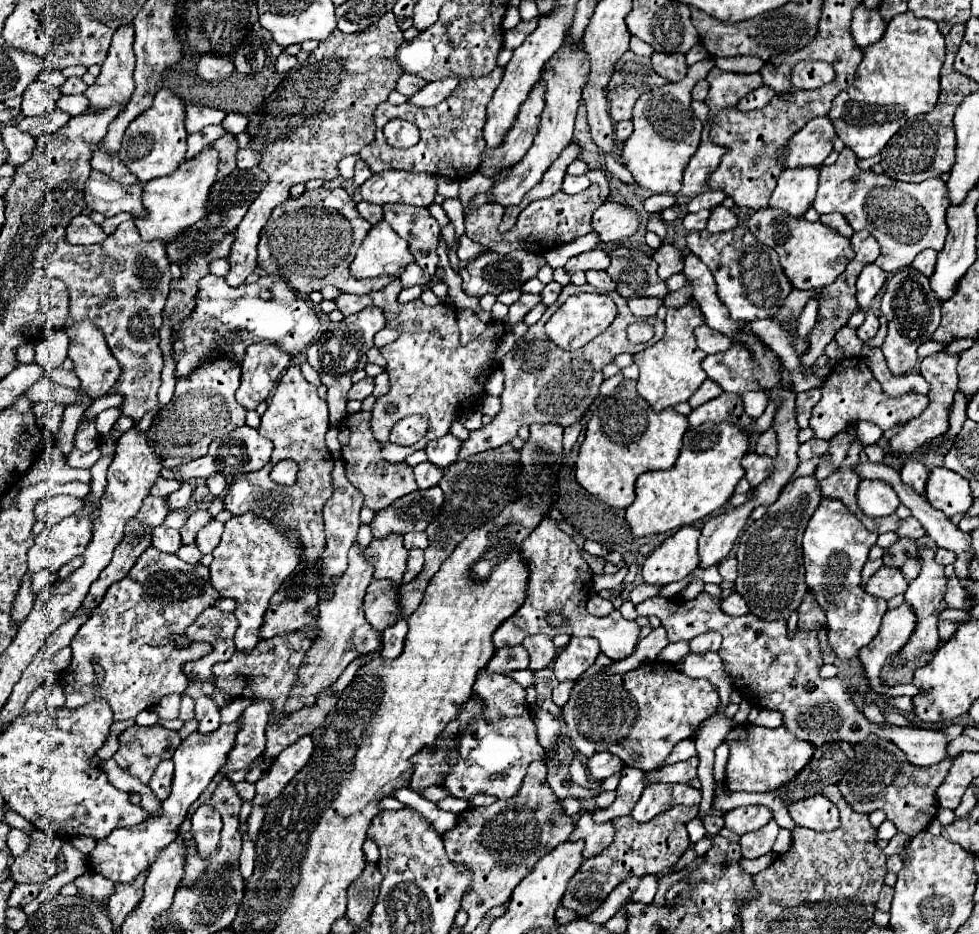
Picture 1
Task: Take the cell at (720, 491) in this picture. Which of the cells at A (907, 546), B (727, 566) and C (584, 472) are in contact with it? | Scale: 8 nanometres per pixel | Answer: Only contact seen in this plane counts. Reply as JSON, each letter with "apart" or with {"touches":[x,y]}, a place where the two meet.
{"A":"apart","B":"apart","C":{"touches":[658,469]}}

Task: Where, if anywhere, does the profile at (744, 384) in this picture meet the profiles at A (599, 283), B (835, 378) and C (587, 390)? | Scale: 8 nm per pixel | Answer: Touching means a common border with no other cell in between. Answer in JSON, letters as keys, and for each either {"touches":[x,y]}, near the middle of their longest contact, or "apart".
{"A":"apart","B":"apart","C":"apart"}

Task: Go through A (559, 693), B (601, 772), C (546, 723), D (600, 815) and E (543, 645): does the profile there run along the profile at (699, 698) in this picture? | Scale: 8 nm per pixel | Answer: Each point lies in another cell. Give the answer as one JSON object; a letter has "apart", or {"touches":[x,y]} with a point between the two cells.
{"A":{"touches":[569,696]},"B":{"touches":[610,753]},"C":{"touches":[563,724]},"D":{"touches":[635,768]},"E":"apart"}

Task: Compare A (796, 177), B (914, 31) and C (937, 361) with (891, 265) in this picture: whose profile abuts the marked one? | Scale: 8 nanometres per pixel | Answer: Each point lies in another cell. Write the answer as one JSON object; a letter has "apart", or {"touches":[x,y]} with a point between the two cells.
{"A":{"touches":[817,186]},"B":{"touches":[852,151]},"C":"apart"}

